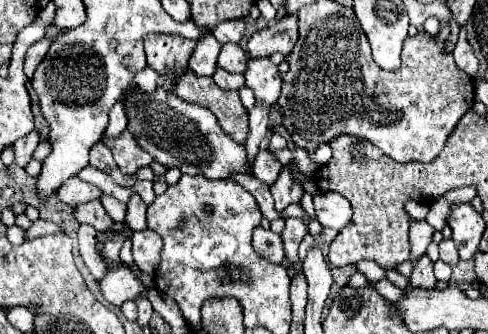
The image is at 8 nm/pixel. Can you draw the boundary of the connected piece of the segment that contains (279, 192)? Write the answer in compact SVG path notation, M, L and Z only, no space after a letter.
M283 166L277 180L271 184L271 194L275 200L275 208L283 210L289 204L299 204L303 198L303 186L293 178L291 166Z

